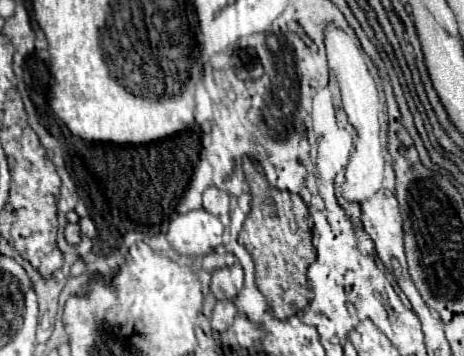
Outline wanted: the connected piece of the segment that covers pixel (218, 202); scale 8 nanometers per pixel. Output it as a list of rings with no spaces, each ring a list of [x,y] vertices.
[[[216,186],[206,188],[204,192],[204,210],[214,216],[226,216],[230,212],[230,194],[218,190]]]

